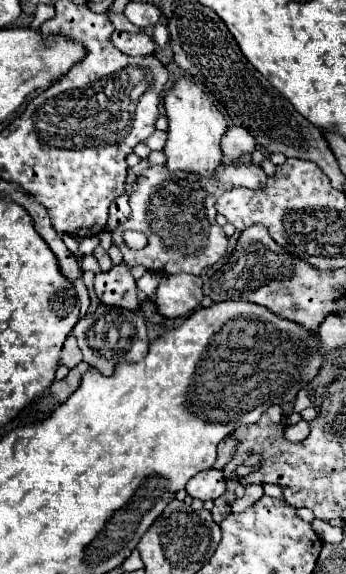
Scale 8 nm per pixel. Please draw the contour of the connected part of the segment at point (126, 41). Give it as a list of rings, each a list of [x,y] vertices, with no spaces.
[[[114,32],[112,34],[112,44],[128,54],[128,56],[144,56],[144,54],[152,54],[156,48],[156,42],[146,34],[146,32],[138,32],[138,34],[130,34],[130,32]]]

